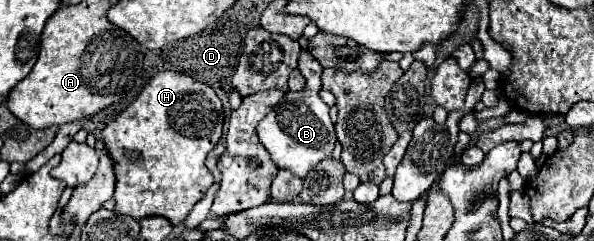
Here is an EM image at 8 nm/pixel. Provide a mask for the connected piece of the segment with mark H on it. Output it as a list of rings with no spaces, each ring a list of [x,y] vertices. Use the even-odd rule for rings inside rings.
[[[158,72],[150,82],[142,88],[138,98],[118,114],[106,128],[102,130],[104,146],[112,158],[114,176],[116,176],[116,214],[132,216],[136,220],[148,218],[148,216],[164,216],[172,224],[184,222],[192,206],[206,194],[206,190],[212,186],[214,178],[208,172],[204,160],[208,152],[216,146],[216,142],[222,136],[222,102],[216,96],[214,88],[210,88],[204,82],[194,80],[188,74],[182,72]]]

